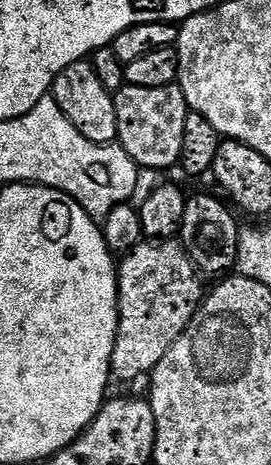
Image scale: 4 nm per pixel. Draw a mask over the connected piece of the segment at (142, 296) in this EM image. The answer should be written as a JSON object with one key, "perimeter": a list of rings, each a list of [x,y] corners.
{"perimeter":[[[142,240],[120,258],[117,270],[117,342],[115,351],[111,355],[110,374],[121,381],[137,381],[140,377],[148,378],[153,369],[171,351],[175,339],[183,335],[183,331],[191,323],[191,319],[197,314],[197,308],[201,306],[206,296],[206,286],[201,286],[202,278],[193,260],[185,251],[185,246],[180,240],[168,241]]]}

